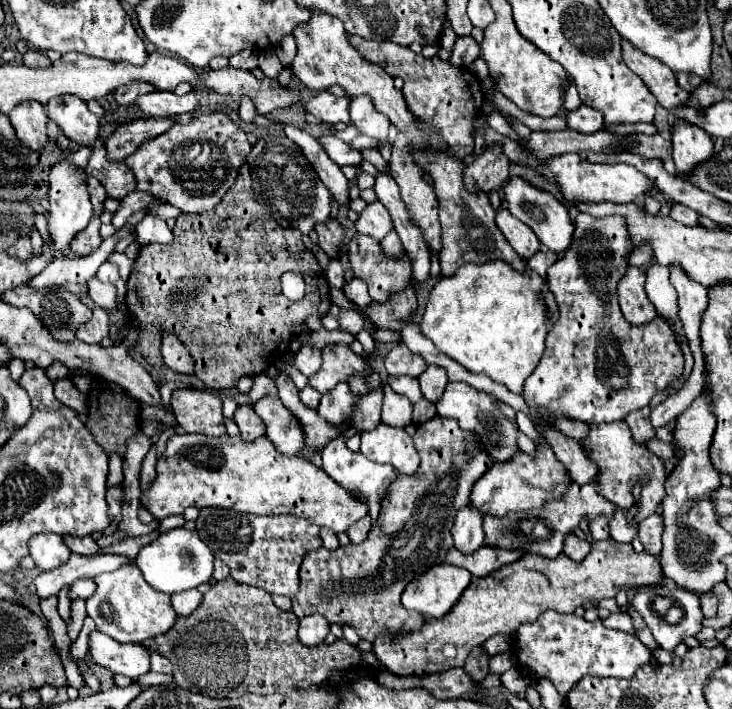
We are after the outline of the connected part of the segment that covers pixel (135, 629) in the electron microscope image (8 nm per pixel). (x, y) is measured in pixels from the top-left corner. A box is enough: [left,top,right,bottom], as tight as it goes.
[86,564,176,644]

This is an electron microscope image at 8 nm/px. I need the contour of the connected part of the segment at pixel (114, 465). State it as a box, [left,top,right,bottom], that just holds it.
[108,454,122,486]

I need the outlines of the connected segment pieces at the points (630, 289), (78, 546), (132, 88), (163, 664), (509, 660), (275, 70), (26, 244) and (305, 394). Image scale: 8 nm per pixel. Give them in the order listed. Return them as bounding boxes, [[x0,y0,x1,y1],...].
[[616,266,656,326],[64,536,98,554],[114,82,154,106],[150,650,172,674],[490,652,516,674],[258,50,282,78],[8,238,32,260],[300,386,322,408]]

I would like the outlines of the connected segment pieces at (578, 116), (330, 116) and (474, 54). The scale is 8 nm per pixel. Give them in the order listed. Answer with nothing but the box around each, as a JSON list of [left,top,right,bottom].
[[568,104,604,134],[304,92,350,124],[448,36,480,68]]

